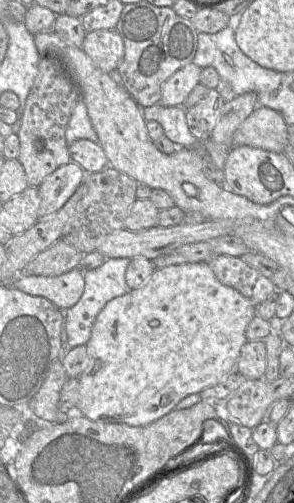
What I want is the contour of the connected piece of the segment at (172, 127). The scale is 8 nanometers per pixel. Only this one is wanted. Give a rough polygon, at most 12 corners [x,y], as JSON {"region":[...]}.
{"region":[[155,104],[142,109],[165,136],[184,147],[200,141],[190,132],[183,106]]}

